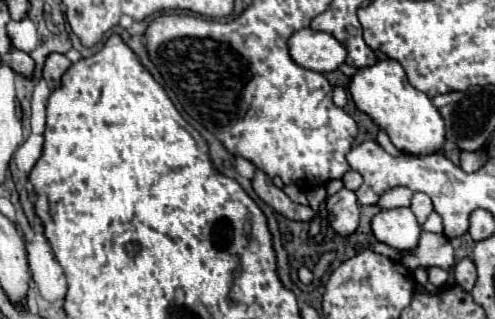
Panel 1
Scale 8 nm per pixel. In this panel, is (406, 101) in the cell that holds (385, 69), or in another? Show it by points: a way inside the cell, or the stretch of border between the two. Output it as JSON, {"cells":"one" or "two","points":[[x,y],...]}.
{"cells":"one","points":[[380,75]]}

